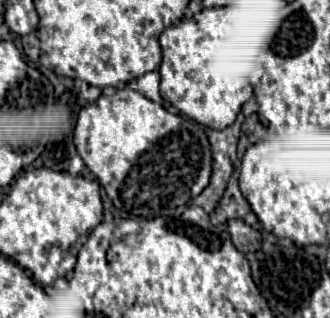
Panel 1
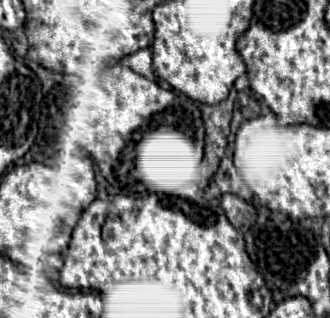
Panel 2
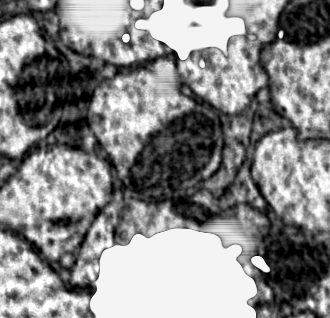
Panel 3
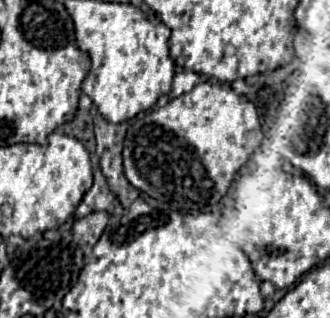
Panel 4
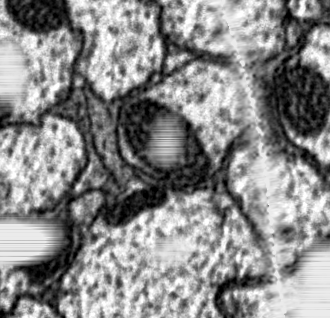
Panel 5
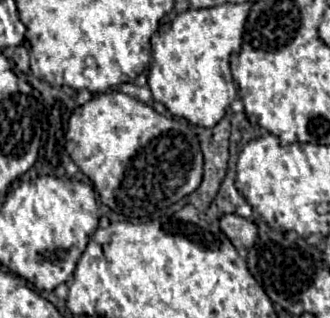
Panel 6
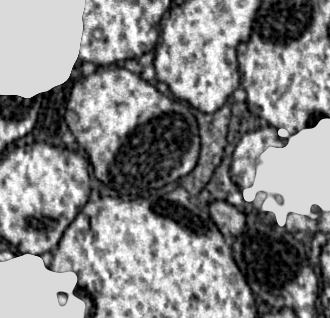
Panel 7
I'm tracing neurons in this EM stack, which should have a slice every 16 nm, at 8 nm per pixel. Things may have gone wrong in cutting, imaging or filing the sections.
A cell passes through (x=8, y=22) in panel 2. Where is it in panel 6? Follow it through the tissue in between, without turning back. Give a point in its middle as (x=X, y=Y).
(x=8, y=32)

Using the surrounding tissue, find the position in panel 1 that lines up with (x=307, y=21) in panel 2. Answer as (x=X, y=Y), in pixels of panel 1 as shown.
(x=314, y=47)

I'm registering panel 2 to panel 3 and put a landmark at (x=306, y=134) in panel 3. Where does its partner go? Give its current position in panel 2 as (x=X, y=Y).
(x=286, y=119)

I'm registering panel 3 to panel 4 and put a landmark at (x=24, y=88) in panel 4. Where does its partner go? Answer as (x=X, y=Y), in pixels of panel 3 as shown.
(x=324, y=84)

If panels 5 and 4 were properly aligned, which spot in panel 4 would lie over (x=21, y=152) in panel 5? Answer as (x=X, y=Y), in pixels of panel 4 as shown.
(x=27, y=171)

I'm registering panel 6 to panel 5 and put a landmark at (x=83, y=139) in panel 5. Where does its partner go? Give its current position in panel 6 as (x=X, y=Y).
(x=237, y=164)

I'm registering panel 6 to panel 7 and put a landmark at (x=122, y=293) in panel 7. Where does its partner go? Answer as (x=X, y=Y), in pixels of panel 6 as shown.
(x=141, y=316)

